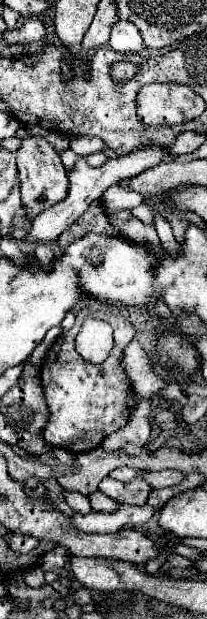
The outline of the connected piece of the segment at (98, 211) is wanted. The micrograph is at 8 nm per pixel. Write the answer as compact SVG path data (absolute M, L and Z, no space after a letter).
M95 200L87 210L85 214L81 216L81 220L77 220L75 224L71 224L69 230L65 230L57 242L59 242L59 248L61 252L65 252L65 248L75 242L77 238L89 234L89 232L95 232L95 234L105 234L105 236L121 236L123 240L127 238L123 232L119 232L109 220L107 220L107 214L105 214L105 206L101 200Z

